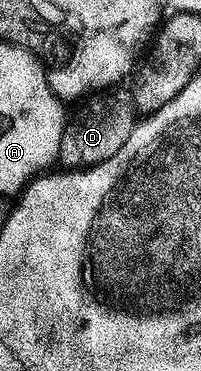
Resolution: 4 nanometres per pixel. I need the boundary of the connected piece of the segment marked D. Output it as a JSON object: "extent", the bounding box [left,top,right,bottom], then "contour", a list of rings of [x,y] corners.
{"extent":[57,91,136,170],"contour":[[[129,91],[98,93],[85,100],[76,117],[71,116],[62,130],[57,164],[63,170],[82,170],[108,160],[128,141],[136,122],[133,94]]]}

